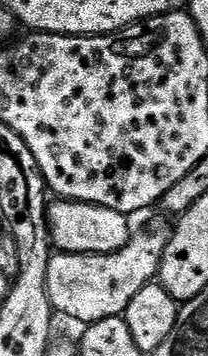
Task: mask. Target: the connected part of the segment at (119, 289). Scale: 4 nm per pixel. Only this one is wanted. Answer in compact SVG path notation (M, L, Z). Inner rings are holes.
M165 230L142 231L139 235L137 232L131 234L130 240L118 251L107 255L81 255L74 259L74 279L70 279L70 287L66 287L62 279L48 283L50 306L57 314L67 314L82 325L125 316L132 297L157 280L167 238Z

